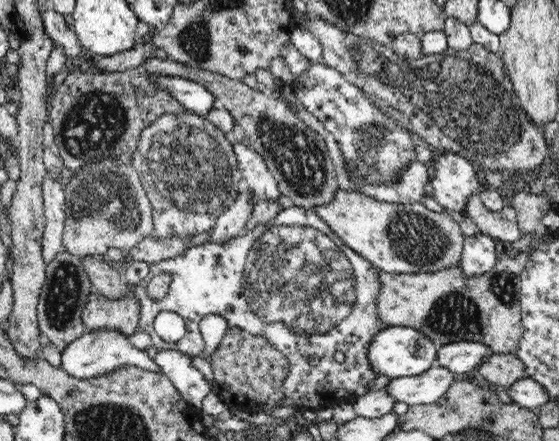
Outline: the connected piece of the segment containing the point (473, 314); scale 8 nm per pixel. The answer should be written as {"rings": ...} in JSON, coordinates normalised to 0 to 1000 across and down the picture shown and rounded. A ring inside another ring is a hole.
{"rings":[[[918,574],[916,578],[891,587],[887,601],[877,608],[869,619],[862,624],[832,624],[828,610],[825,610],[825,594],[801,605],[801,610],[787,610],[787,615],[776,615],[776,619],[691,619],[689,615],[678,612],[674,619],[680,651],[673,676],[673,705],[674,721],[687,732],[691,739],[733,739],[735,744],[746,746],[755,755],[762,757],[785,789],[789,782],[803,778],[816,778],[821,773],[843,773],[855,776],[871,782],[882,798],[891,800],[916,800],[923,798],[936,757],[936,737],[932,730],[932,619],[941,601],[943,592],[948,590],[948,574]]]}

